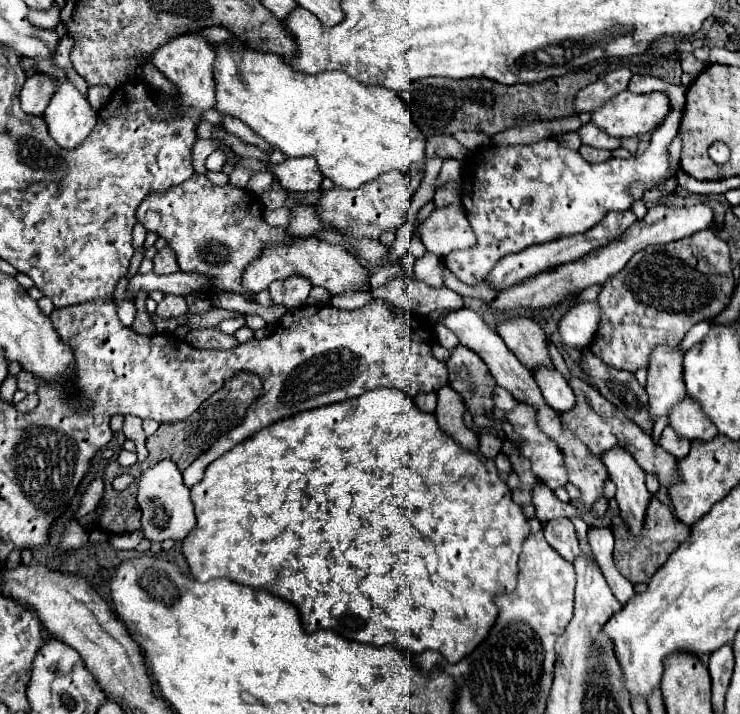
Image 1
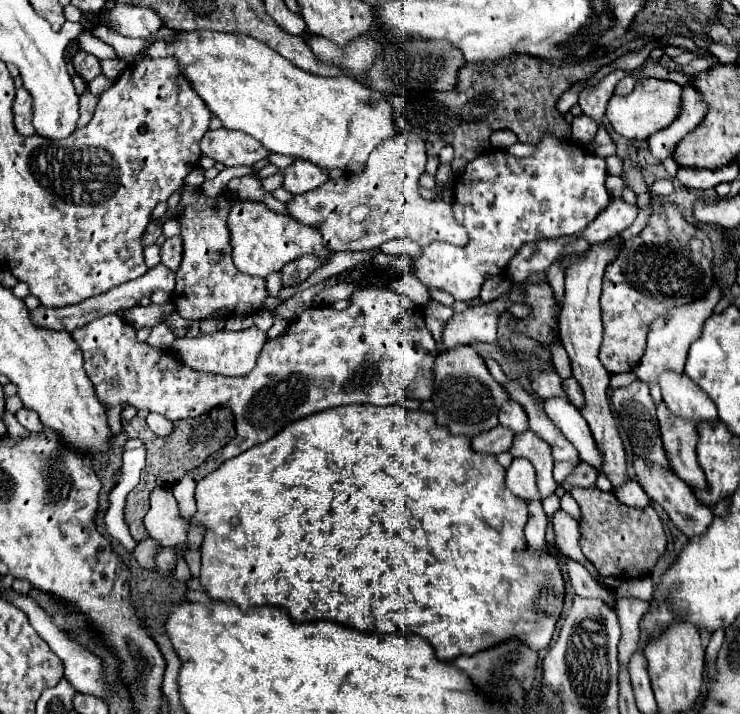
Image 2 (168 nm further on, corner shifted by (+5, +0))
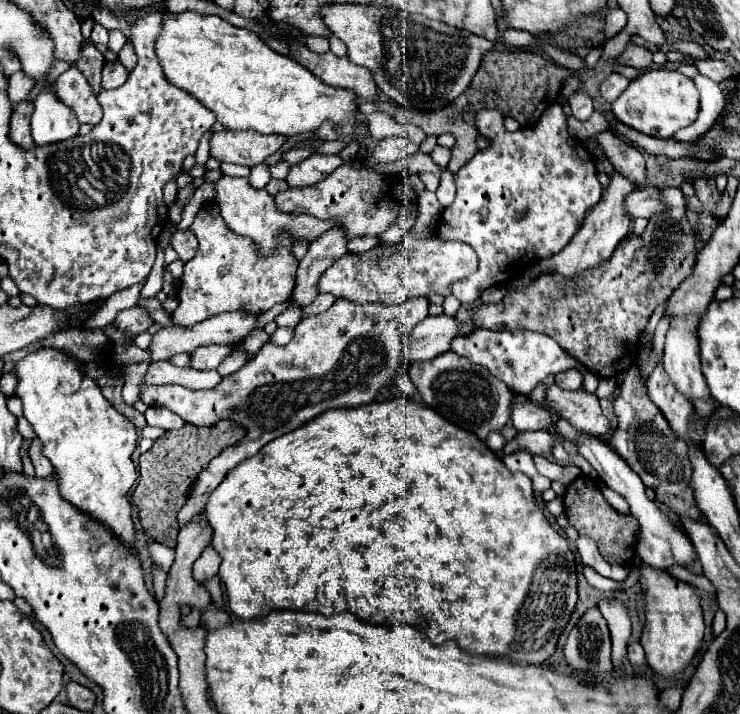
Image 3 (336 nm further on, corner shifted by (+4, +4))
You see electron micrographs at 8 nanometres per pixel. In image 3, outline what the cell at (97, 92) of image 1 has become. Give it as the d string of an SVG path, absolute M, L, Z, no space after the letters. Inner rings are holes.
M107 62L105 68L103 68L103 80L101 80L101 86L103 88L119 88L125 80L127 80L127 68L121 64L121 62Z

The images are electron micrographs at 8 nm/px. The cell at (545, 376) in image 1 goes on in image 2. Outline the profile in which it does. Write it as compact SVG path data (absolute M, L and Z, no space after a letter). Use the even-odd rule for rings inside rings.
M562 398L546 400L544 412L548 418L560 428L560 432L566 436L566 440L572 442L572 446L578 452L578 458L586 464L590 464L594 470L602 472L602 454L596 448L596 442L592 438L592 432L582 418L580 410L570 402Z

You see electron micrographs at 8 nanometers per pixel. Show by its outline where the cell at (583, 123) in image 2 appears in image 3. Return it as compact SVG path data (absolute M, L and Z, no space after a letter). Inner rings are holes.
M583 90L575 92L575 94L569 98L569 104L571 104L573 116L575 116L577 120L589 120L589 118L591 118L591 114L593 114L593 102L591 102L591 98L589 98Z

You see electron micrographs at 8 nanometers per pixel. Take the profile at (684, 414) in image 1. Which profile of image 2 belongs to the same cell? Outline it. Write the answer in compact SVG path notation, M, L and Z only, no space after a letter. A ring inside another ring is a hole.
M664 372L660 376L662 398L670 412L692 420L716 420L716 404L686 374Z

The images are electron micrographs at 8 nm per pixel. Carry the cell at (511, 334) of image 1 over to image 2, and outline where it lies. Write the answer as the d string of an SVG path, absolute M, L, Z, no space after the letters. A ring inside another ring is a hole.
M540 368L536 372L536 376L532 378L532 390L542 400L548 400L548 398L568 398L566 392L562 390L560 376L554 370L548 370L548 368Z

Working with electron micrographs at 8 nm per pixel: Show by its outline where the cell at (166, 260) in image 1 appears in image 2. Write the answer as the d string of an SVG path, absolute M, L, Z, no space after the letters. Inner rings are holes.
M182 236L168 238L162 246L162 264L176 270L182 262Z

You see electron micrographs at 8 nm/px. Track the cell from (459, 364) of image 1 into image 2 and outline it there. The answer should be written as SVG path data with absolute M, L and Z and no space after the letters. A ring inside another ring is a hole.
M456 346L438 354L432 372L436 380L432 402L438 424L450 428L454 434L464 434L468 438L498 426L498 412L508 400L508 394L500 384L496 384L474 346Z

